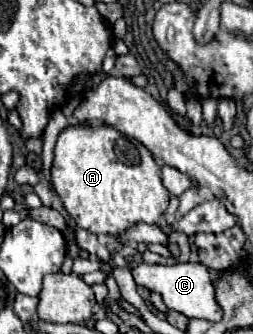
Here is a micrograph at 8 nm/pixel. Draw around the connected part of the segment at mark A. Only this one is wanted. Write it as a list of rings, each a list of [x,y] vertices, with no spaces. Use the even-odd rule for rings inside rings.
[[[79,124],[61,130],[55,144],[51,168],[53,188],[77,226],[93,234],[115,236],[137,222],[155,224],[169,206],[169,192],[161,184],[161,168],[153,156],[141,150],[141,160],[127,164],[115,154],[117,138],[123,138],[123,134],[111,126]]]

